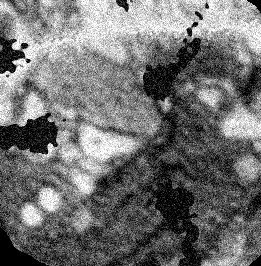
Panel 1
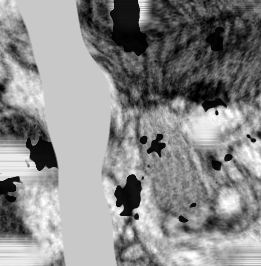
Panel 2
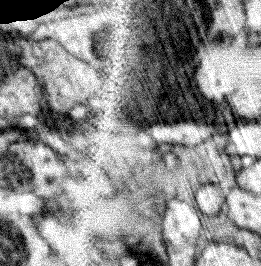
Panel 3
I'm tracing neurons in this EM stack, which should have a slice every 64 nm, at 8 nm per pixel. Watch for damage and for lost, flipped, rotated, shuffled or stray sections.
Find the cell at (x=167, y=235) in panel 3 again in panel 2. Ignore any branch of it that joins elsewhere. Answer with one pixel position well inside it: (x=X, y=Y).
(x=231, y=203)

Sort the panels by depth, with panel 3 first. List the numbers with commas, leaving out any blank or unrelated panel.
3, 2, 1

